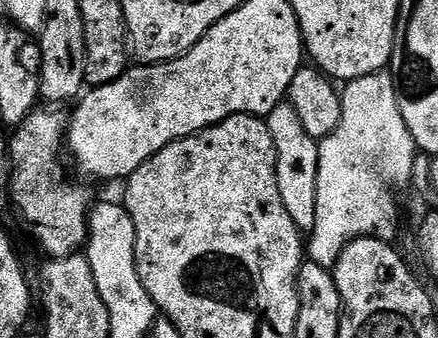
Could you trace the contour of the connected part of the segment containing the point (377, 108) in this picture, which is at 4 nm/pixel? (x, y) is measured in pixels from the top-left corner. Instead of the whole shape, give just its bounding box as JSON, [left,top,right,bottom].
[308,72,420,271]

